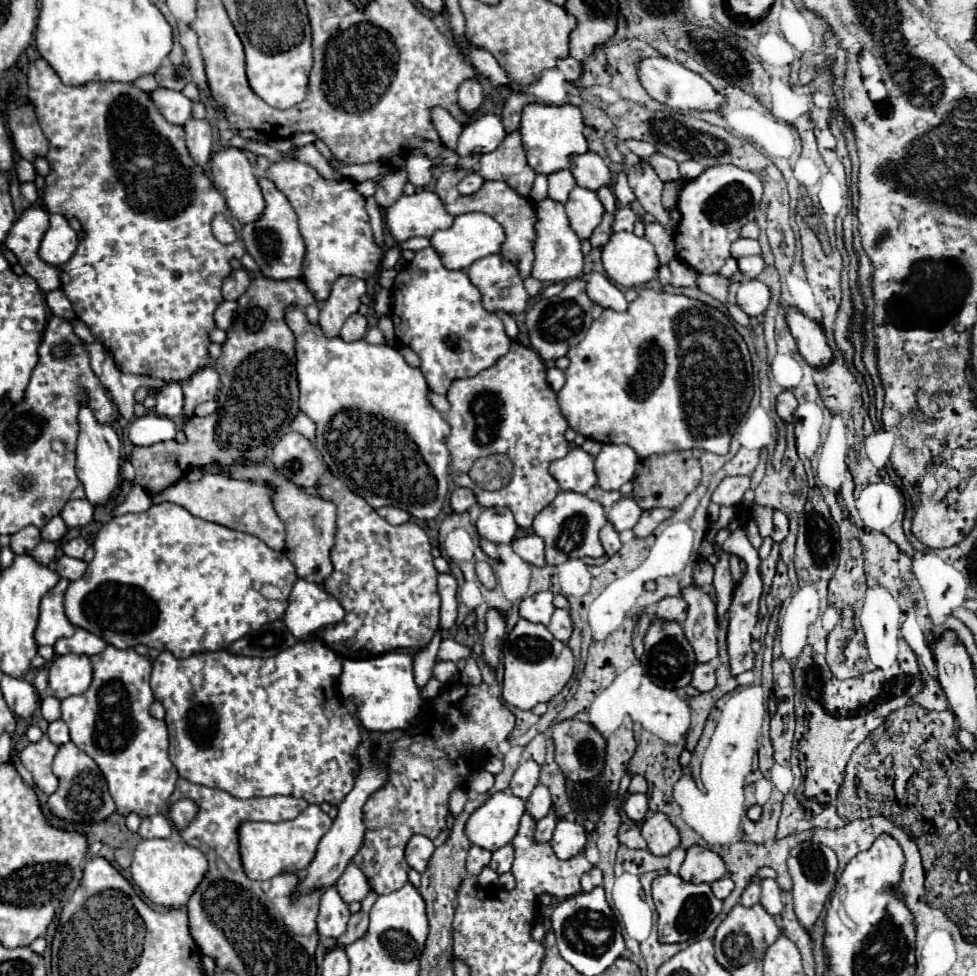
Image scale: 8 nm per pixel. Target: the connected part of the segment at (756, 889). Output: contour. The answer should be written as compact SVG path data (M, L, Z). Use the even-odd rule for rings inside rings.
M753 879L749 883L749 887L743 891L743 897L741 897L741 905L743 907L753 907L759 903L759 897L761 897L761 883L759 879Z

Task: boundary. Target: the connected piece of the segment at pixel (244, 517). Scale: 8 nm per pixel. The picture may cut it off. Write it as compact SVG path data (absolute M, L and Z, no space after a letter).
M203 473L199 481L189 481L187 475L183 475L177 483L169 485L165 491L159 491L157 495L151 495L153 503L175 503L187 509L193 517L219 523L223 527L243 531L249 535L259 537L267 547L273 551L283 551L285 547L285 525L277 517L273 503L271 503L273 489L261 483L251 481L237 481L229 479L223 473Z

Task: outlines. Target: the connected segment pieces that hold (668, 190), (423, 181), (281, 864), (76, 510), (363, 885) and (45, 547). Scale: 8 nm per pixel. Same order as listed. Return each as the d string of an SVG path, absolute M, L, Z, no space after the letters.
M681 181L667 182L664 185L662 193L662 205L665 210L670 210L676 207L677 197L679 196Z
M407 157L409 181L415 187L425 187L431 181L431 161L425 157Z
M309 805L299 817L293 821L281 823L255 823L247 821L239 829L241 843L241 859L249 879L265 881L281 873L299 873L313 861L317 853L317 843L331 827L331 817L319 809L319 805Z
M87 499L67 501L67 505L61 511L61 517L67 523L67 527L85 527L93 519L93 505Z
M355 863L347 865L345 873L337 881L337 889L339 889L339 893L341 893L341 897L343 897L345 903L363 901L367 897L367 893L371 891L365 873Z
M41 541L35 549L33 549L33 557L41 563L41 565L49 565L53 559L55 559L55 553L57 553L57 543L53 541Z

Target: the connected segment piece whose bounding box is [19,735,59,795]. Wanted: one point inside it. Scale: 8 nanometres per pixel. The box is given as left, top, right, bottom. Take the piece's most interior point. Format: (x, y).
(37, 758)

